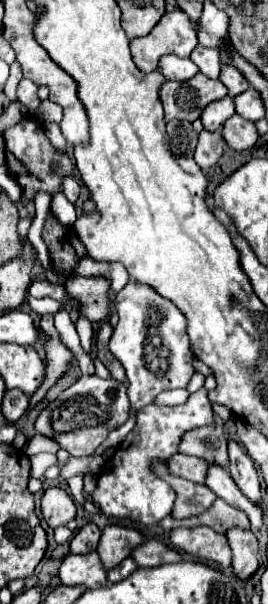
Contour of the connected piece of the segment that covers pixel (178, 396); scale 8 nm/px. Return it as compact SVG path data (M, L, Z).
M170 390L164 392L160 396L156 396L156 406L176 406L176 404L184 404L188 400L188 390Z

